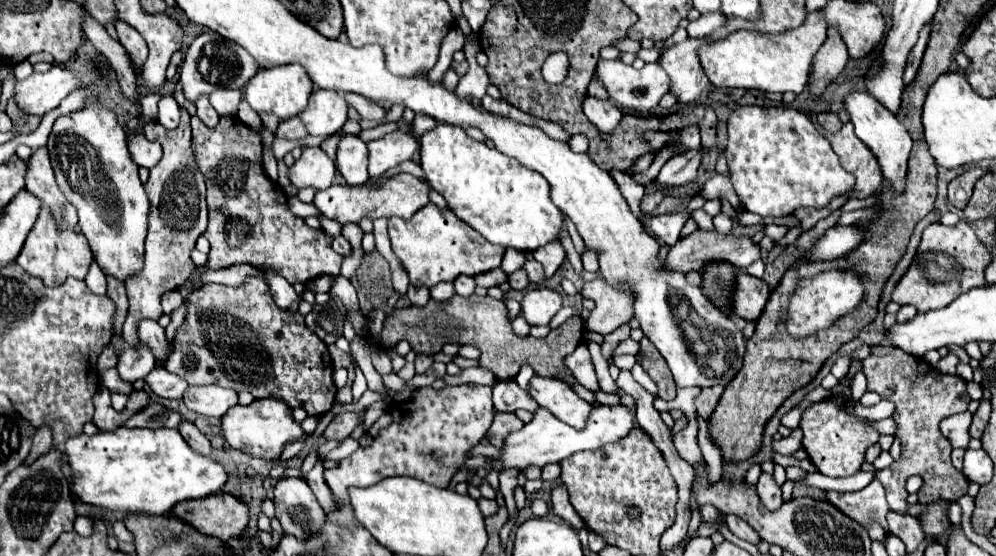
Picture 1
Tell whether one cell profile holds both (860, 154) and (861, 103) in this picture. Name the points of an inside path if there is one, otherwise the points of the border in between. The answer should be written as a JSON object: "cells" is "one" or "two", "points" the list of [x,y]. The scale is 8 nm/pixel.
{"cells":"two","points":[[849,122],[854,126],[856,137],[864,145],[867,145],[872,150],[872,153],[876,154],[884,181]]}

